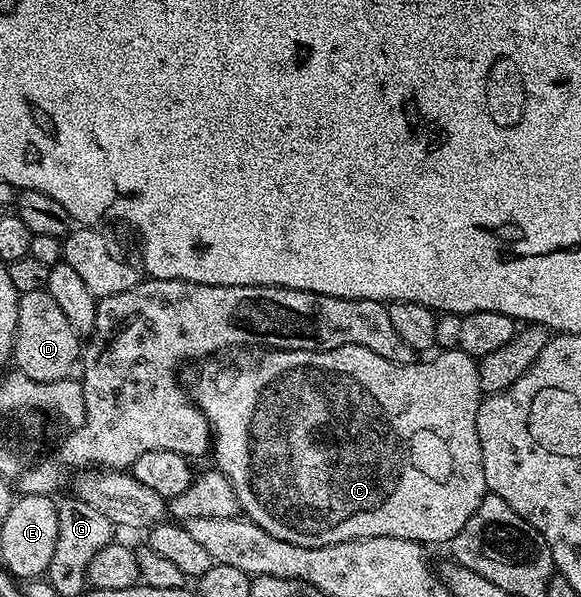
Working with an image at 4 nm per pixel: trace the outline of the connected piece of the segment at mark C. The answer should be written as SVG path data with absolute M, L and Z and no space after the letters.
M356 345L325 351L247 347L240 353L243 354L236 365L230 365L227 361L218 365L215 359L207 359L200 364L199 374L195 377L193 400L211 424L214 464L229 479L239 500L242 516L257 523L261 531L269 531L273 539L285 539L285 543L297 543L297 547L325 547L370 537L449 543L458 535L461 527L469 523L469 515L481 507L487 484L481 459L481 443L477 435L477 411L484 391L479 385L479 362L476 358L457 347L436 352L432 361L419 359L409 365L381 359L381 355L373 355L369 347Z

